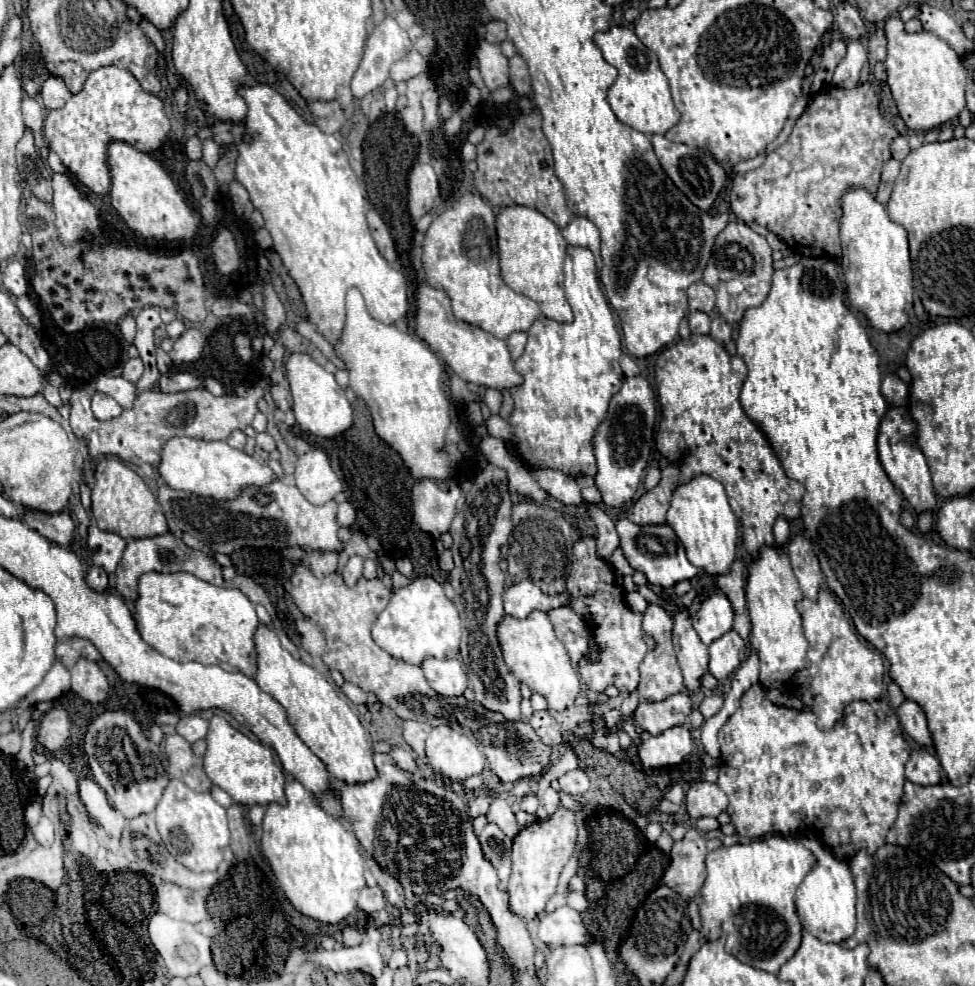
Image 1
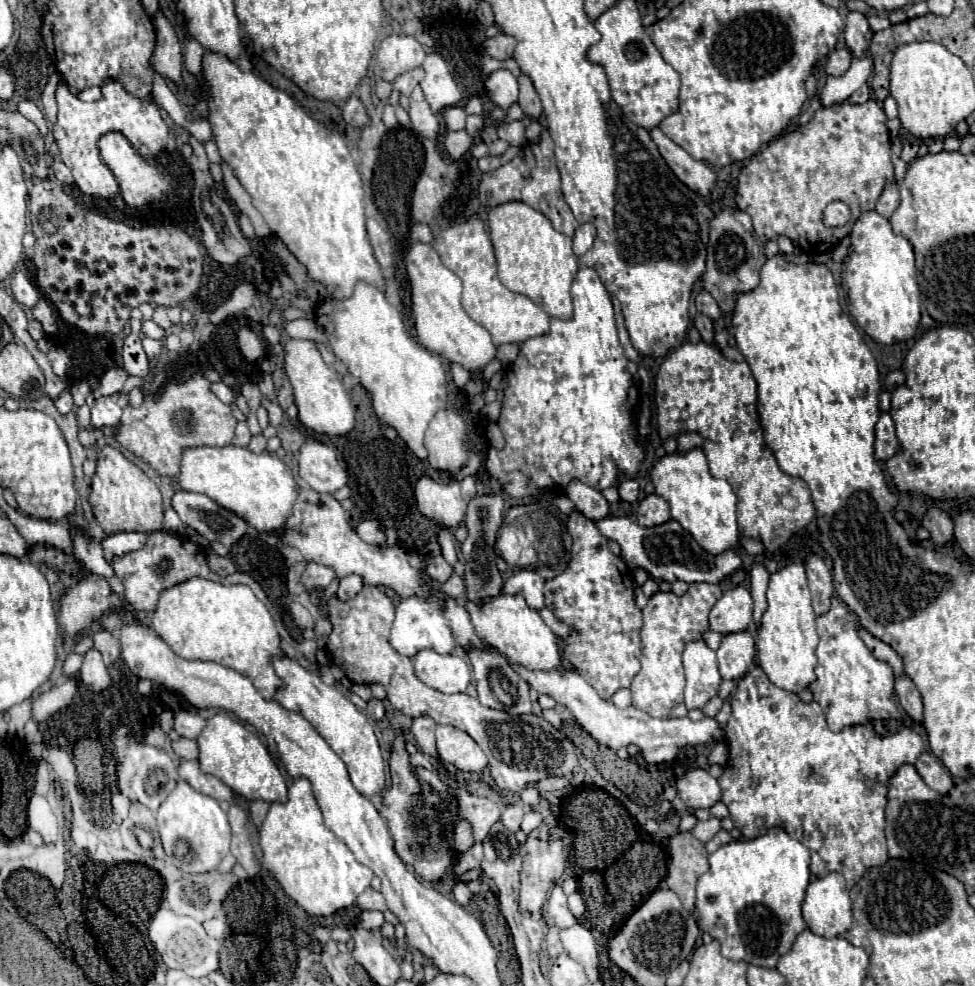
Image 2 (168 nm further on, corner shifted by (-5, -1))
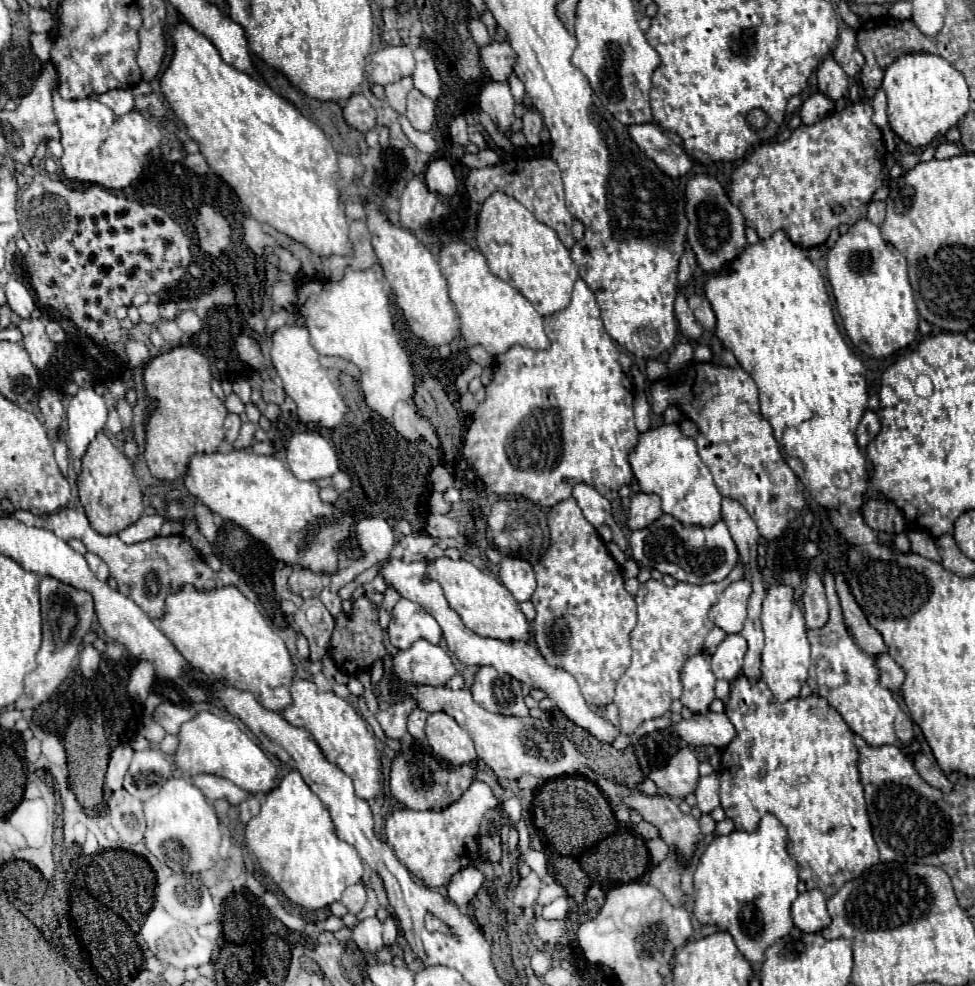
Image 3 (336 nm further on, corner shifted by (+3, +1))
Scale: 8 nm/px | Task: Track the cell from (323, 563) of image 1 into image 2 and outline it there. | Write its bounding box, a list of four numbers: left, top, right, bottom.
[301,562,335,592]

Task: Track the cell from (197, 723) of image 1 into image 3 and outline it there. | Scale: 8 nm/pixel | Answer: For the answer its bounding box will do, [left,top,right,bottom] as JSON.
[153,702,191,734]

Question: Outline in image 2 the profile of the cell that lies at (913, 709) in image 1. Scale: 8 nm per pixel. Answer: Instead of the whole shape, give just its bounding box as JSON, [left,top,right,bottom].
[895,674,923,722]

